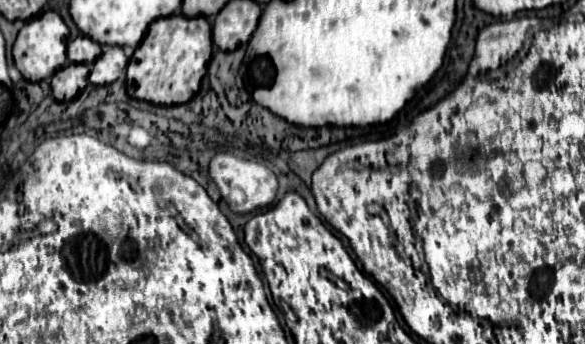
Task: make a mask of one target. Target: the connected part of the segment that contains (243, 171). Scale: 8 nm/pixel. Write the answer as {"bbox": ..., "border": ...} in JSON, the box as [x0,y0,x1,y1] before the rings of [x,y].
{"bbox":[209,153,278,213],"border":[[[217,153],[209,163],[209,177],[221,191],[223,201],[231,207],[235,213],[253,213],[255,209],[267,207],[275,201],[277,195],[278,180],[275,173],[261,161],[249,161],[235,157],[231,153]]]}

